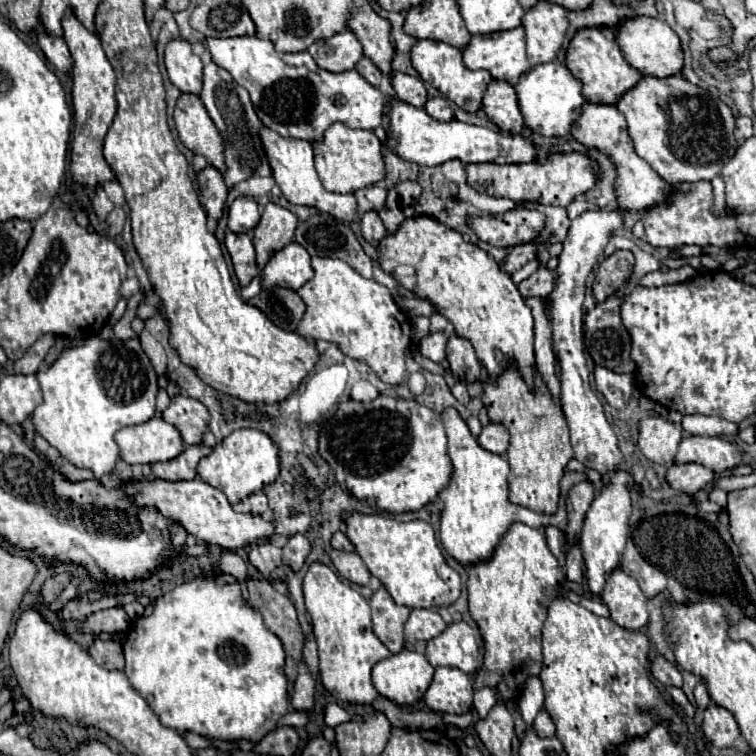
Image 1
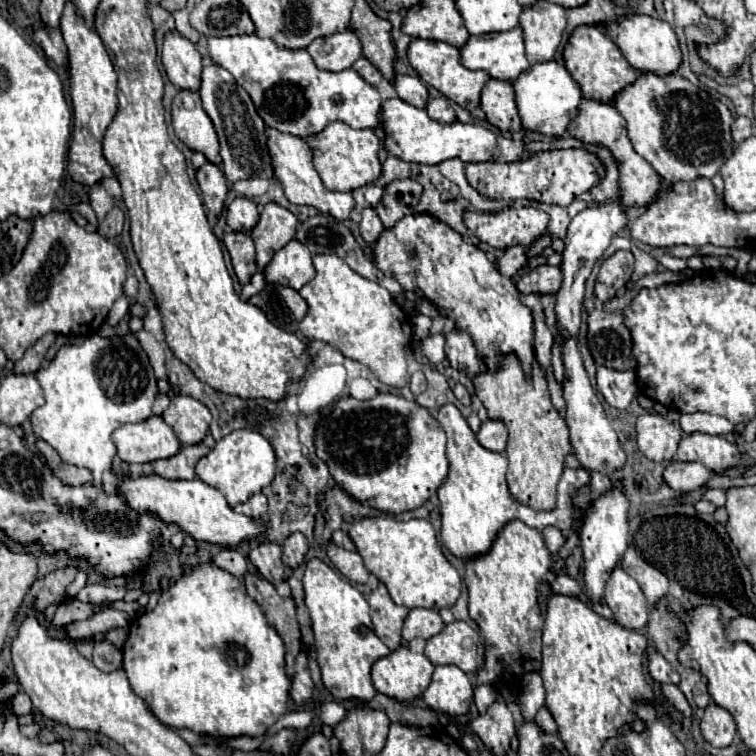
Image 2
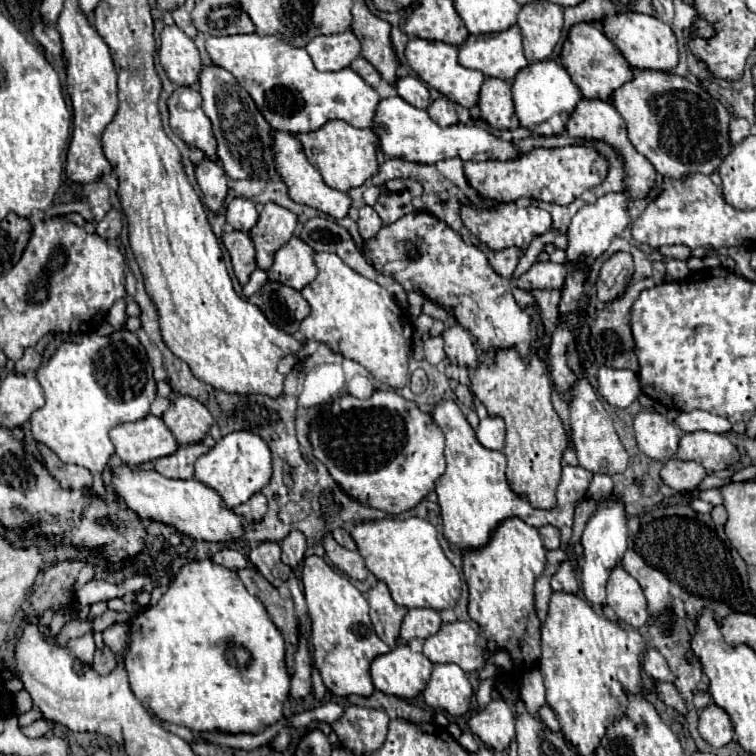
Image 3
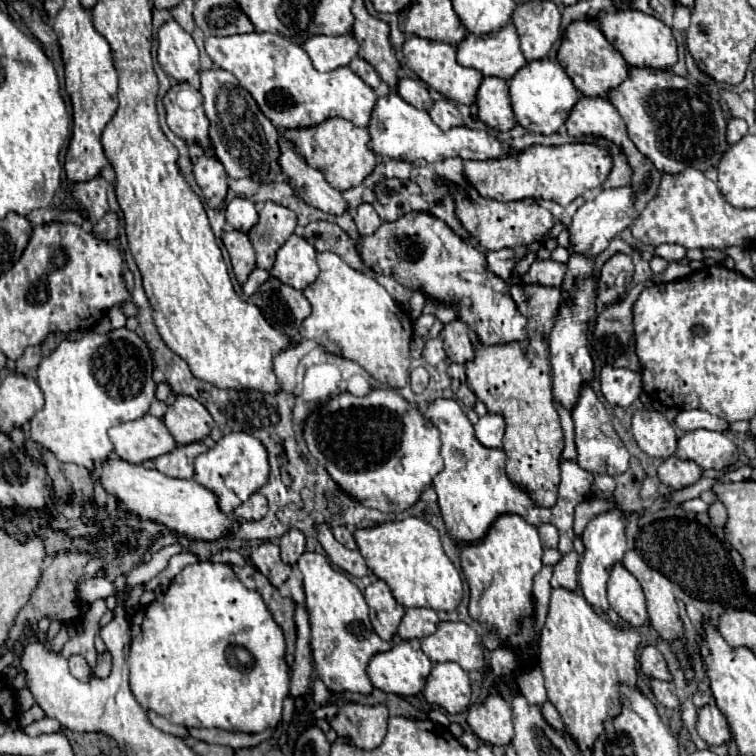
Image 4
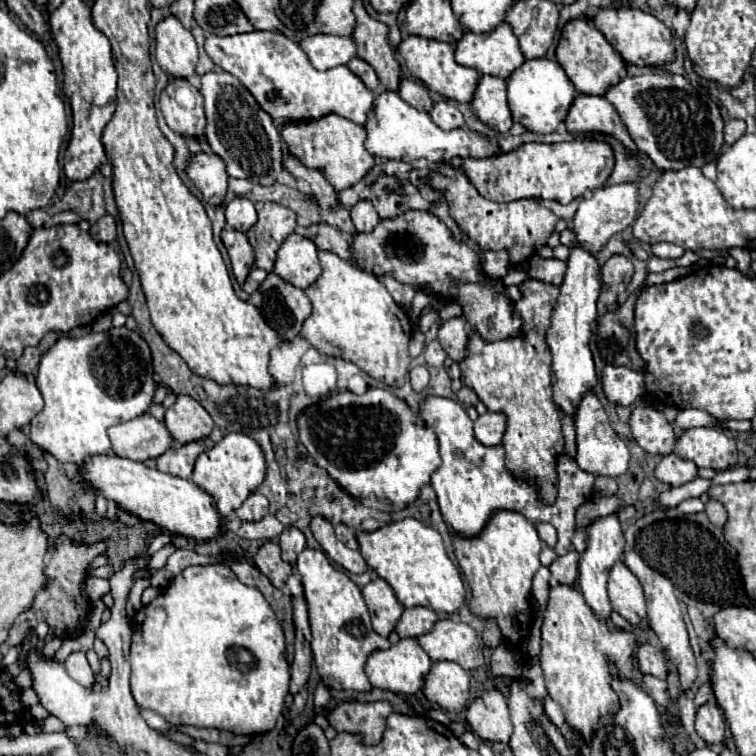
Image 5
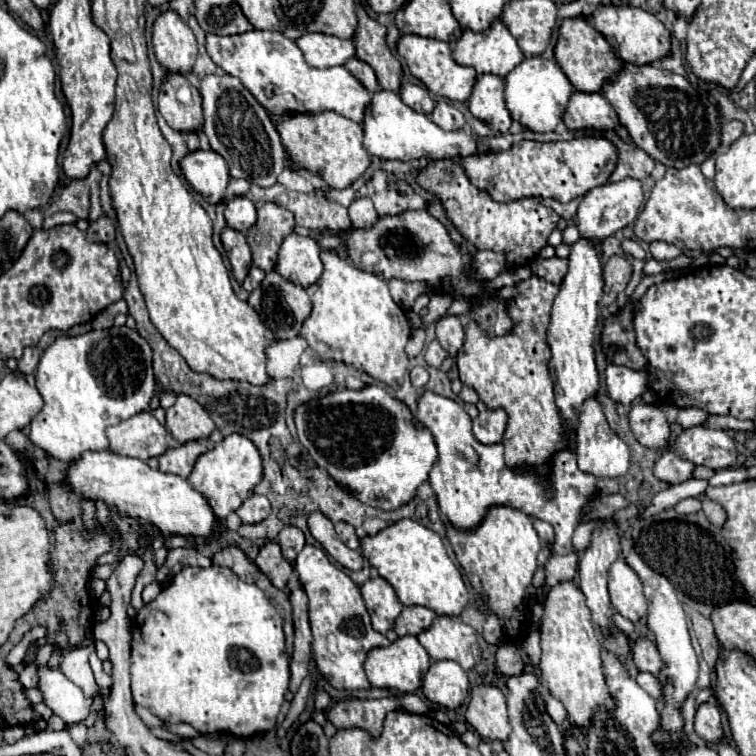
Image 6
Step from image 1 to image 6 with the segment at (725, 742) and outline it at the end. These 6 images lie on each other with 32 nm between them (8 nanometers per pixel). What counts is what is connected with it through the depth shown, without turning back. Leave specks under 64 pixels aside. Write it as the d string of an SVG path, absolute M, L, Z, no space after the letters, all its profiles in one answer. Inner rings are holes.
M708 700L700 704L696 710L696 720L694 720L694 730L700 738L704 738L708 744L716 744L722 738L722 716L716 700Z

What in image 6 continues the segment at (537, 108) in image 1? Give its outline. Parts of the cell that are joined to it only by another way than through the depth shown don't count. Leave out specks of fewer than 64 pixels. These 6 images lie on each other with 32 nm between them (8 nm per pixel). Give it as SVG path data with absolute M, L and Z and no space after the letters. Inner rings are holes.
M524 58L506 78L504 78L504 102L512 120L520 122L534 132L552 132L560 122L562 110L572 96L574 86L554 60Z

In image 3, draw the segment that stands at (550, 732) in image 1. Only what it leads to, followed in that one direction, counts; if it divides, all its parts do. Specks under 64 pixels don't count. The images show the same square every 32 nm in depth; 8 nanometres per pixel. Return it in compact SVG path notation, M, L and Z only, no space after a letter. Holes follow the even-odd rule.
M544 704L544 706L538 710L538 714L540 714L542 722L544 722L544 724L546 724L550 730L554 730L556 734L560 732L560 722L558 722L558 718L556 718L554 710L552 710L548 704Z

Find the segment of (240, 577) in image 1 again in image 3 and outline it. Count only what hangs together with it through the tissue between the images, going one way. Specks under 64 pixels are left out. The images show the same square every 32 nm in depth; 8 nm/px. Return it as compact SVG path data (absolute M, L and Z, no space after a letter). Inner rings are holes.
M224 548L219 551L212 558L212 561L232 570L233 572L237 572L248 566L247 559L239 551L229 548Z

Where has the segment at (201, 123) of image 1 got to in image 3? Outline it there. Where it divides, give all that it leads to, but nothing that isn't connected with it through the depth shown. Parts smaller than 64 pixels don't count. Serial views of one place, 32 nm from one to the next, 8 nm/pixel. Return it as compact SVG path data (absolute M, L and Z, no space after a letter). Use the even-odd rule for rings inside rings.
M178 86L168 98L168 122L176 136L188 146L200 148L208 158L218 160L216 140L212 136L210 118L202 110L202 96L196 88Z

